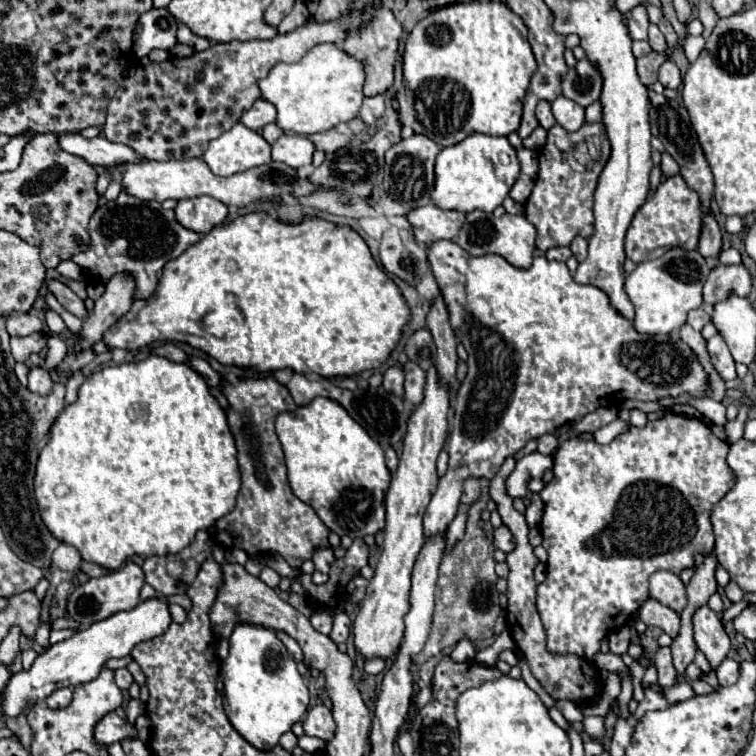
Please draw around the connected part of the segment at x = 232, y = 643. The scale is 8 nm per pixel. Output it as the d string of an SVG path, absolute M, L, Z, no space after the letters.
M237 623L229 637L229 659L221 663L221 683L223 683L223 707L231 725L251 745L257 749L271 749L279 743L279 737L291 729L293 723L301 721L309 707L309 691L305 679L297 671L295 661L289 657L283 641L267 627Z

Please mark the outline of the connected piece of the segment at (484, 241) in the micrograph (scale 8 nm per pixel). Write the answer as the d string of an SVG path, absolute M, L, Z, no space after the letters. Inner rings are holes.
M471 211L471 213L467 213L465 225L459 231L457 243L475 257L487 255L487 253L497 253L505 261L513 263L513 267L527 269L527 267L531 267L531 261L533 261L535 235L537 235L535 227L523 215L505 213L501 217L493 217L491 213L485 213L485 211Z

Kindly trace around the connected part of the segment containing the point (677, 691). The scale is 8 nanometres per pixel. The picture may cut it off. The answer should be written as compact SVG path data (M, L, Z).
M683 681L681 685L675 685L673 689L667 689L667 691L663 691L663 693L667 695L669 703L677 703L677 701L685 701L685 699L695 697L695 693L693 693L689 681Z

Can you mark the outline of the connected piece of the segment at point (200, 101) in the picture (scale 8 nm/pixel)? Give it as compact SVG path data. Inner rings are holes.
M369 3L365 11L351 13L347 19L341 17L327 23L307 21L299 29L277 35L271 41L213 43L209 49L187 59L169 57L163 63L141 65L135 75L123 79L111 99L103 125L105 137L129 145L143 159L171 161L201 157L205 145L239 123L241 115L255 103L261 95L257 81L267 77L273 65L279 61L299 61L311 47L321 43L343 43L347 33L365 25L373 11L375 7Z

